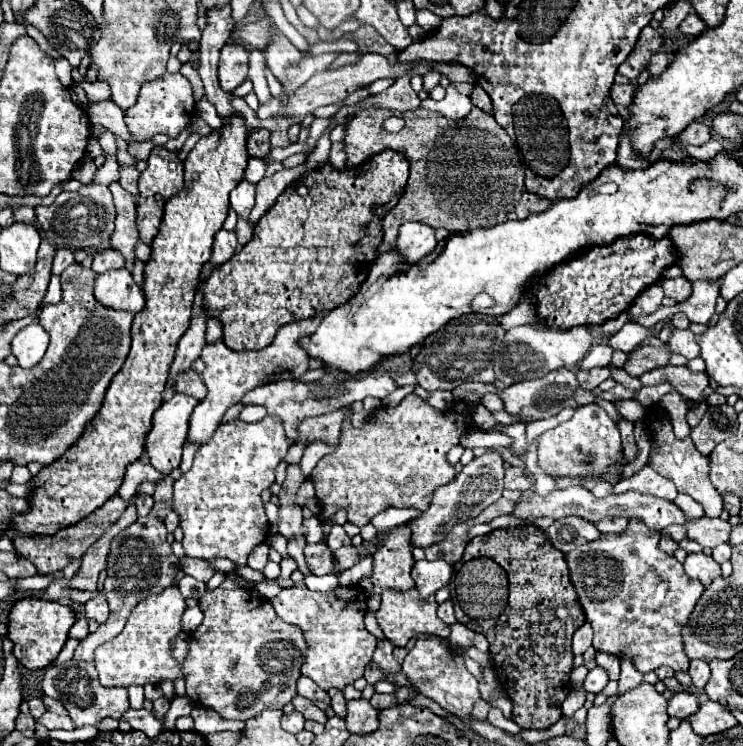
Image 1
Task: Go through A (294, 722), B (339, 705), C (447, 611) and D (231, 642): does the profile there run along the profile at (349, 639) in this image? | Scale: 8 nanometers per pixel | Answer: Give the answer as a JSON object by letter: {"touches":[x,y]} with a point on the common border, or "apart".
{"A":"apart","B":{"touches":[335,687]},"C":"apart","D":{"touches":[295,625]}}

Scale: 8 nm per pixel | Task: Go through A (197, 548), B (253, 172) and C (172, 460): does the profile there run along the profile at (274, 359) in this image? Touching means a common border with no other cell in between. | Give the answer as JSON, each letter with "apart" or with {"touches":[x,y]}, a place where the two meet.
{"A":{"touches":[210,437]},"B":"apart","C":{"touches":[189,420]}}

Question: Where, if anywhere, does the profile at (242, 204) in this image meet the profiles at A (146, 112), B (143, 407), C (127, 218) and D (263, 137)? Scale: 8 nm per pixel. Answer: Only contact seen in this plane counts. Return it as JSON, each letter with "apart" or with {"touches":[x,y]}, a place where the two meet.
{"A":"apart","B":{"touches":[231,191]},"C":"apart","D":"apart"}

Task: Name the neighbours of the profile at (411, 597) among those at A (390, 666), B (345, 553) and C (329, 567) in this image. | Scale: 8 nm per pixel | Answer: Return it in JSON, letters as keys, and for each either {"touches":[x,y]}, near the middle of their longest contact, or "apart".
{"A":{"touches":[394,643]},"B":"apart","C":"apart"}

